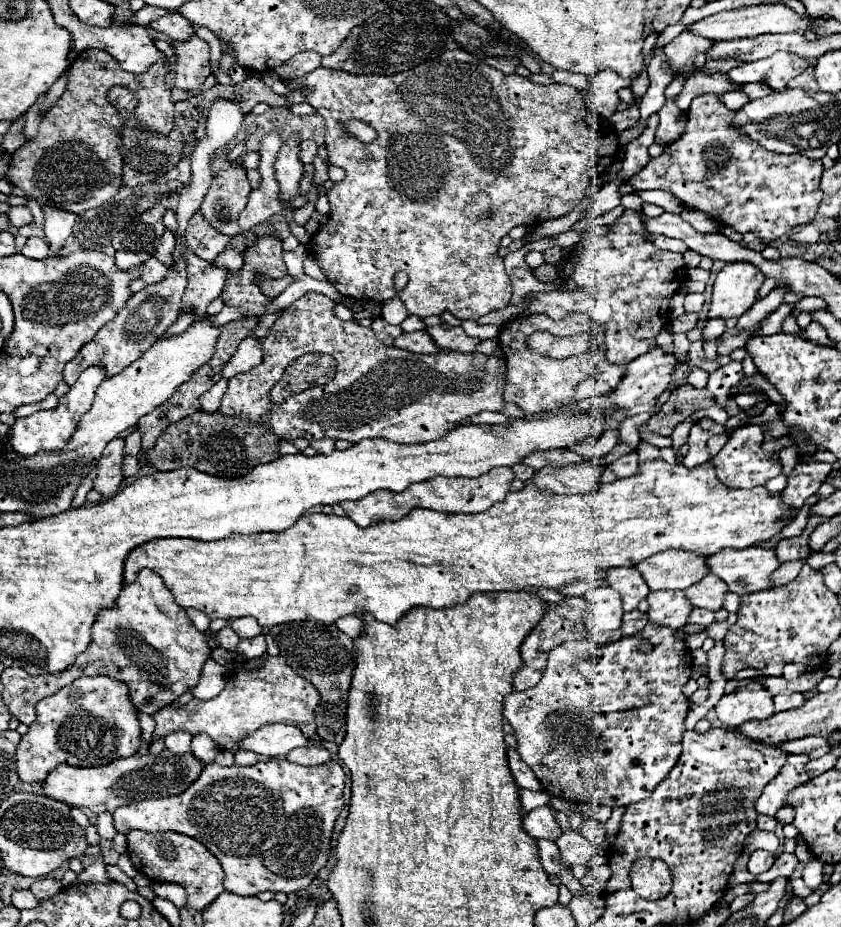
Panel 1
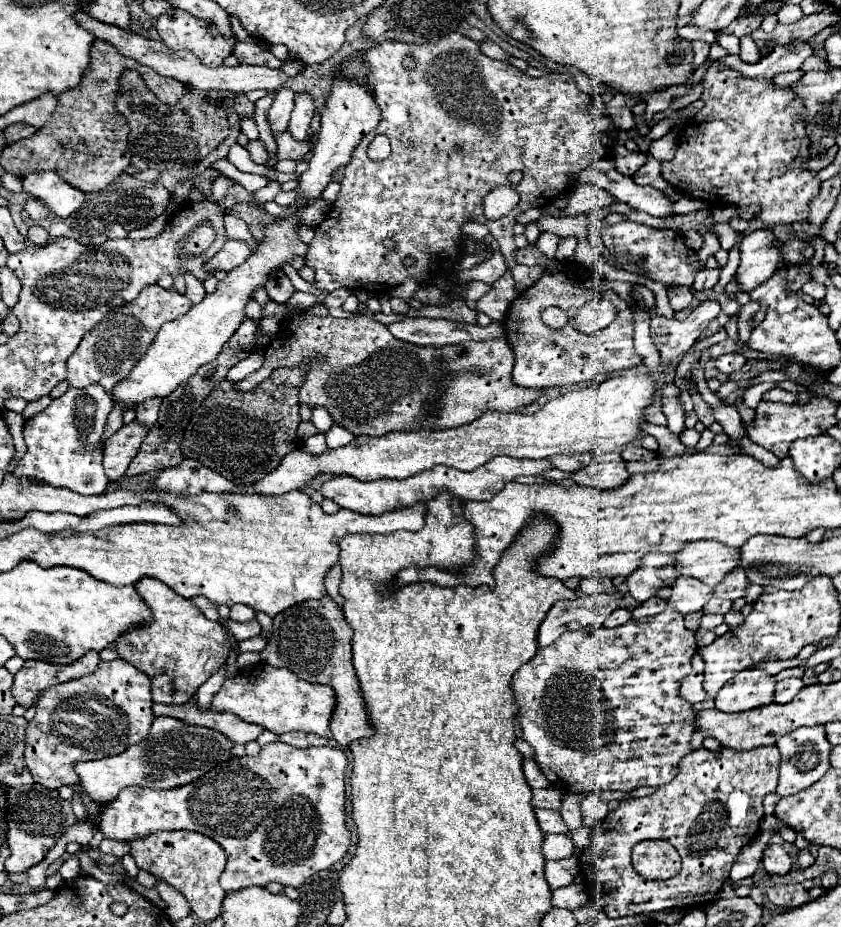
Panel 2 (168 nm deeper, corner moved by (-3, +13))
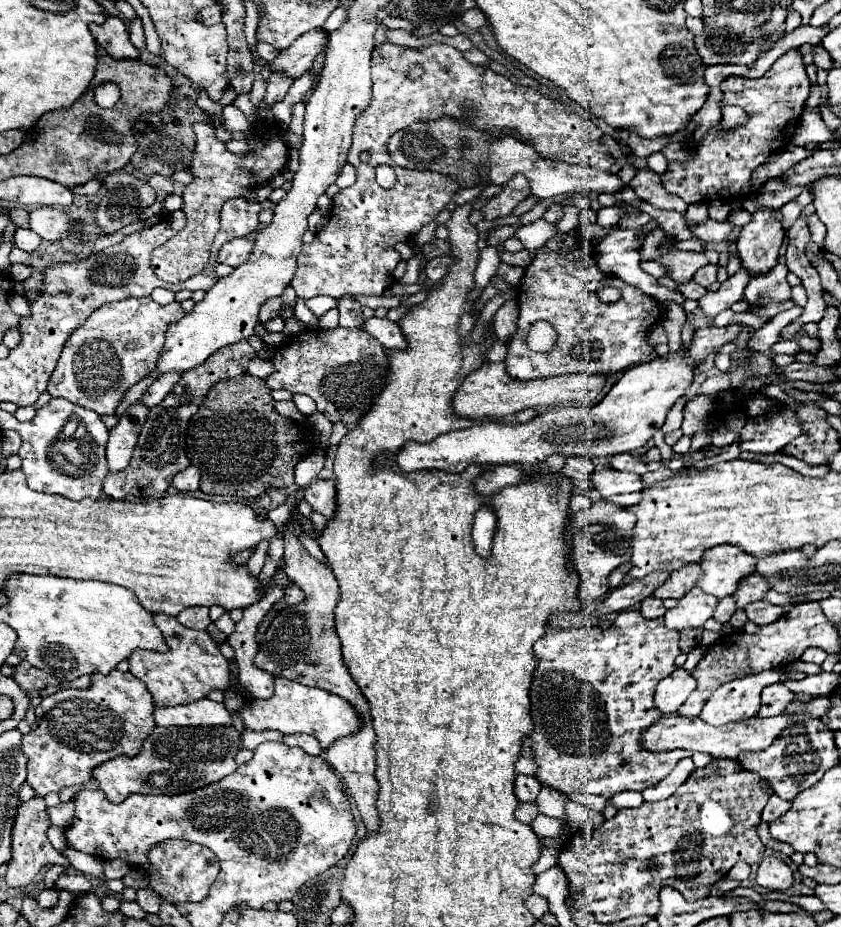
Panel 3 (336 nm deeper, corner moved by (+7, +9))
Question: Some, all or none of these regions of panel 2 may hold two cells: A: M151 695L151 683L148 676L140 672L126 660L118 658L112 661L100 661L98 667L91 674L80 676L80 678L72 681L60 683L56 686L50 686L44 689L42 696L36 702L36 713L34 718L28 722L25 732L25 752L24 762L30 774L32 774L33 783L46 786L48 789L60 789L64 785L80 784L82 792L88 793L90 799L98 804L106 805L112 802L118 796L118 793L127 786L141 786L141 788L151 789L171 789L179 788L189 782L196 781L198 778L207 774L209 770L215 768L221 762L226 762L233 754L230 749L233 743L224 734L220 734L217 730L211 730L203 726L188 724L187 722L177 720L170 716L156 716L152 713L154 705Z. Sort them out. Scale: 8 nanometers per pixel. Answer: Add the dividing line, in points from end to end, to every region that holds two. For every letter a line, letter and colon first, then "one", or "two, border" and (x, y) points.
A: two, border (155, 717), (146, 736), (120, 753), (100, 759), (77, 761), (72, 768), (79, 783)

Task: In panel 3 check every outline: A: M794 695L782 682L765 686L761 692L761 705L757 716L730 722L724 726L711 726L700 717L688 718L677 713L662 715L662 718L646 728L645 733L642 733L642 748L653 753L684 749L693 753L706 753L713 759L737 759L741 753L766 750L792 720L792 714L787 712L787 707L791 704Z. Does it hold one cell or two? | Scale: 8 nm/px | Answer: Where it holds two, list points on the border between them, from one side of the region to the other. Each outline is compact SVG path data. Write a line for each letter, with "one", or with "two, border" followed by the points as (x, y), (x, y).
A: two, border (786, 711), (784, 710), (778, 715), (771, 717), (757, 716)

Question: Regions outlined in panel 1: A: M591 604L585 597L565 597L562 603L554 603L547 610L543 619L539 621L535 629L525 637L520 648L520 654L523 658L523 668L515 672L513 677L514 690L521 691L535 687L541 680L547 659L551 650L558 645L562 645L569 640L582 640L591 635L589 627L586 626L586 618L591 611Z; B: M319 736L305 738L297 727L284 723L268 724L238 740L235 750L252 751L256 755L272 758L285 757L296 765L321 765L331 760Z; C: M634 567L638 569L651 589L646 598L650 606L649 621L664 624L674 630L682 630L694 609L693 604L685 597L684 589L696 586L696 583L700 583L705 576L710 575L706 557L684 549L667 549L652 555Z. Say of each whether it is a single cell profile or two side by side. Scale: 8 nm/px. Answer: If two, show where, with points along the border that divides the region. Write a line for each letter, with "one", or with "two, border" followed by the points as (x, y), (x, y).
A: one
B: two, border (320, 744), (312, 743), (295, 747), (285, 757)
C: two, border (651, 590), (667, 589), (683, 590)

